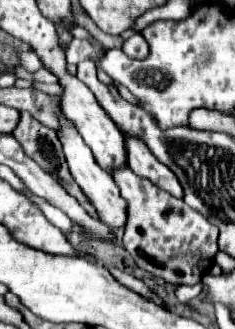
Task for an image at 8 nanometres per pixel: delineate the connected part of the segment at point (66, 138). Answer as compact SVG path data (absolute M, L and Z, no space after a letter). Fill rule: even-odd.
M64 118L62 120L62 132L58 134L64 154L66 154L66 162L70 166L70 174L76 180L76 184L82 188L84 196L90 200L90 204L94 204L96 212L98 212L98 220L104 222L110 228L124 228L126 226L126 200L122 200L118 186L114 184L112 176L108 176L94 160L92 150L86 146L86 142L82 140L82 136L76 132L76 128Z

